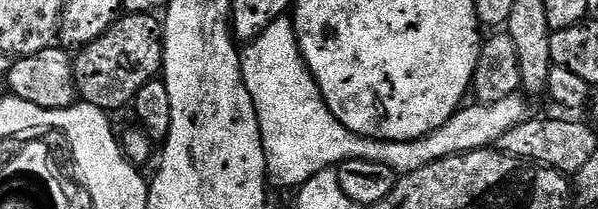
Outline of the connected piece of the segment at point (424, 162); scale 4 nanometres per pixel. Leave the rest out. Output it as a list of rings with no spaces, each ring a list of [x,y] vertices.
[[[287,16],[270,23],[243,46],[240,70],[246,91],[250,91],[262,135],[264,168],[271,184],[273,181],[284,189],[295,190],[324,169],[339,167],[346,161],[382,163],[398,175],[417,173],[431,167],[435,161],[495,146],[506,131],[518,127],[530,117],[523,96],[517,95],[498,99],[498,103],[489,105],[469,104],[441,129],[418,141],[370,141],[367,137],[357,137],[325,103],[322,91],[304,61],[295,24]]]

